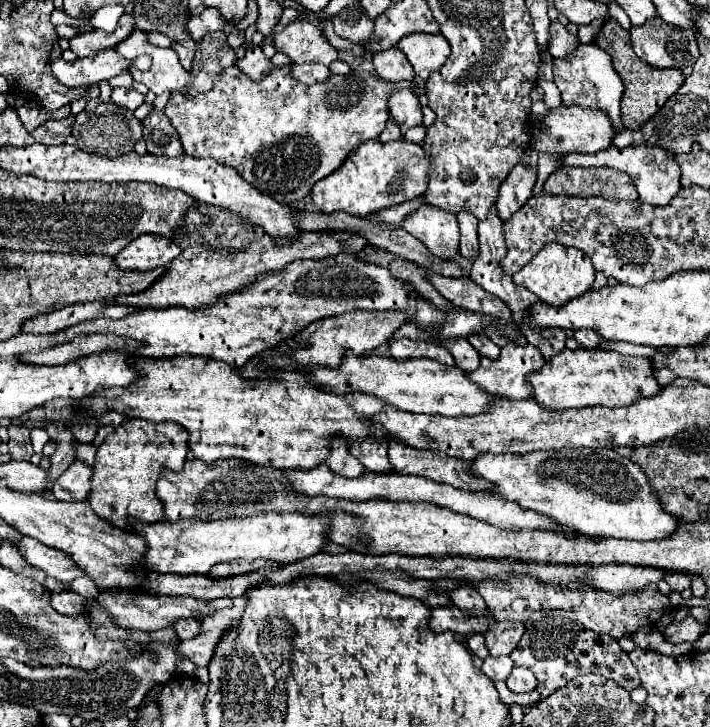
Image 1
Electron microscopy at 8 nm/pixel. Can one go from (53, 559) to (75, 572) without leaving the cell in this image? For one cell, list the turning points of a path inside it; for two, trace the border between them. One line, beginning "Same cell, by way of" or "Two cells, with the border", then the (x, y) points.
Same cell, by way of (60, 573)

